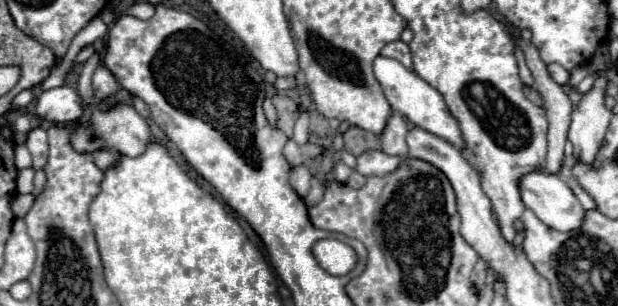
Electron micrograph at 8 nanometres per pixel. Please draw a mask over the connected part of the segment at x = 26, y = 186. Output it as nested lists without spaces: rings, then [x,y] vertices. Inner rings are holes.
[[[32,167],[18,171],[18,187],[16,187],[18,193],[32,193],[32,189],[34,189],[32,179],[34,179],[34,169]]]

